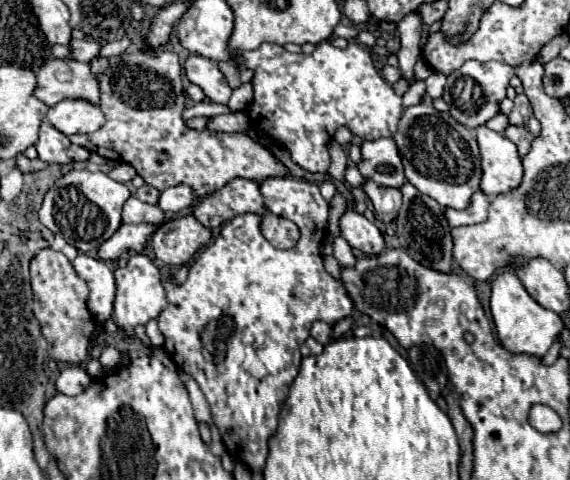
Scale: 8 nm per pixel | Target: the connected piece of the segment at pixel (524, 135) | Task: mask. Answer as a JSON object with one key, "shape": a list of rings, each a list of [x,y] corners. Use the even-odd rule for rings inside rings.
{"shape":[[[532,117],[532,119],[528,119],[524,125],[520,125],[520,127],[506,127],[506,131],[504,131],[504,135],[512,141],[512,143],[516,143],[516,147],[518,147],[518,153],[524,157],[526,153],[528,153],[528,149],[530,149],[530,143],[532,143],[532,139],[536,137],[540,133],[540,123]]]}

